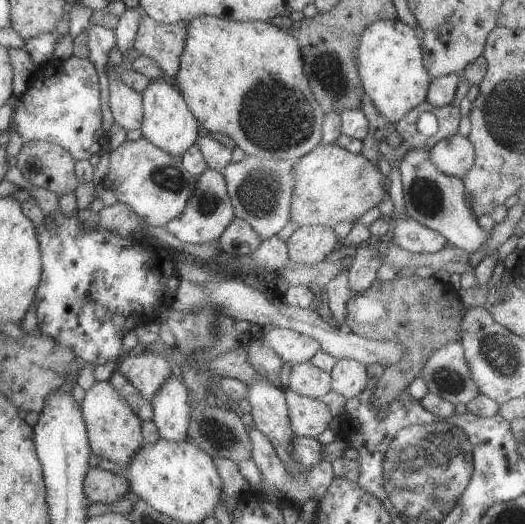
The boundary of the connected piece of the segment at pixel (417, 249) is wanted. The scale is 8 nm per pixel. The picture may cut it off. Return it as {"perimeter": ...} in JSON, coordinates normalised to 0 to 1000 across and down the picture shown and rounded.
{"perimeter":[[[756,406],[745,418],[750,426],[750,437],[745,437],[743,450],[750,452],[754,466],[781,483],[834,483],[855,464],[840,445],[800,429],[781,412],[762,414]]]}

